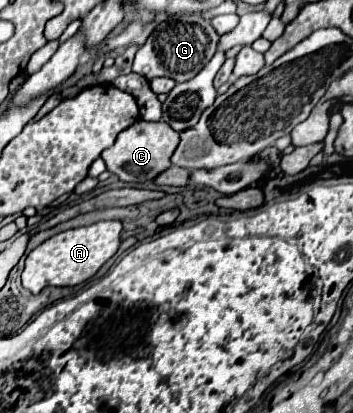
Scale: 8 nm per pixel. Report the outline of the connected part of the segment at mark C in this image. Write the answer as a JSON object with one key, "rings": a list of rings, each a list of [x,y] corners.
{"rings":[[[138,120],[130,128],[126,128],[122,134],[118,134],[114,146],[104,150],[102,158],[108,166],[108,170],[112,174],[116,174],[122,182],[134,182],[134,184],[152,182],[158,174],[162,174],[164,170],[170,168],[170,156],[174,154],[178,142],[180,142],[178,132],[170,130],[170,126],[166,126],[166,122]]]}

